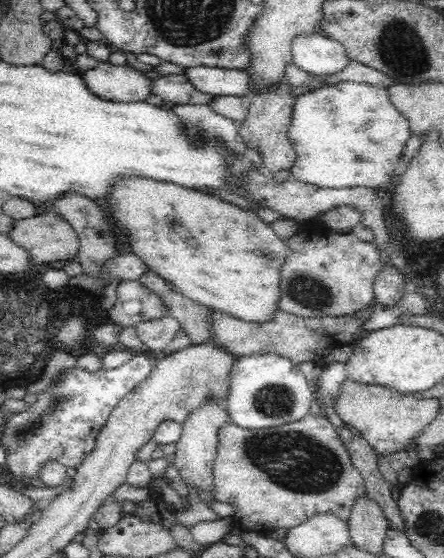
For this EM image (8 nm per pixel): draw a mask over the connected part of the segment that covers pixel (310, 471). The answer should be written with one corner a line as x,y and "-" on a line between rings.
306,415
298,422
258,430
244,430
226,422
218,428
217,439
211,468
211,496
234,508
231,518
237,529
266,536
276,529
294,528
318,514
333,514
347,522
358,498
367,496
364,479
354,468
337,428
323,416

